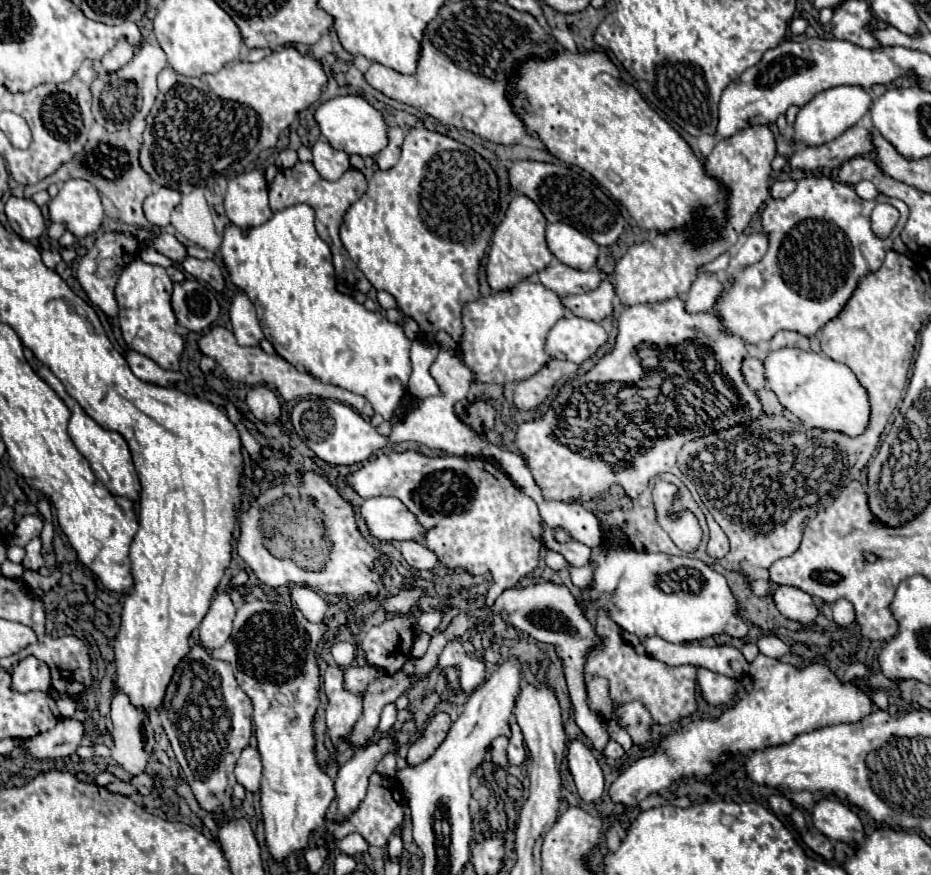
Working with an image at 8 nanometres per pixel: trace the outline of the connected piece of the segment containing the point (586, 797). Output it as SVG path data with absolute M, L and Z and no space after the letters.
M571 740L567 744L567 762L581 800L585 804L597 804L605 790L605 778L599 760L595 760L593 752L583 742Z

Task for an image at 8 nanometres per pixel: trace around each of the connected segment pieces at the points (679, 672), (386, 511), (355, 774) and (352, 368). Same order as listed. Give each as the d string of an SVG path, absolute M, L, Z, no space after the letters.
M599 614L595 622L595 632L599 636L599 642L589 648L585 654L585 666L583 666L583 678L589 682L593 676L607 678L609 682L609 698L615 708L627 704L627 702L641 702L649 712L655 724L671 724L679 718L687 718L697 710L697 698L695 698L695 666L669 666L665 662L657 662L655 658L643 654L639 656L631 644L627 644L613 620Z
M367 498L359 512L371 534L379 540L415 540L427 532L415 522L415 514L411 514L399 498Z
M381 736L379 742L371 742L367 748L355 750L353 758L339 768L335 778L335 798L325 814L329 822L345 822L359 808L367 794L369 776L389 750L393 750L393 740L389 736Z
M295 204L275 212L261 226L239 228L229 224L223 232L221 258L227 266L231 282L239 286L255 304L261 330L279 356L283 356L297 370L303 370L321 382L365 396L375 414L381 414L383 420L391 420L395 408L399 406L399 398L403 398L407 392L407 382L411 376L411 340L405 336L399 324L391 324L381 312L369 312L355 298L341 294L335 288L331 250L319 238L313 220L315 214L311 206Z

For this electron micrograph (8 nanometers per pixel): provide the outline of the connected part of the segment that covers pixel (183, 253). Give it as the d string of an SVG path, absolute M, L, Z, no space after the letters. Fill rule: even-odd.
M161 234L161 236L155 236L151 242L143 242L143 248L155 248L159 250L161 254L165 254L167 258L171 258L173 262L183 262L183 258L187 258L187 250L183 248L183 244L171 236L171 234Z

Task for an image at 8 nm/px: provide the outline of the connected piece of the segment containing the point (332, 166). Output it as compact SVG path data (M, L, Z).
M319 140L311 146L313 152L313 166L325 180L339 180L343 172L347 172L349 166L349 154L331 148L325 140Z

